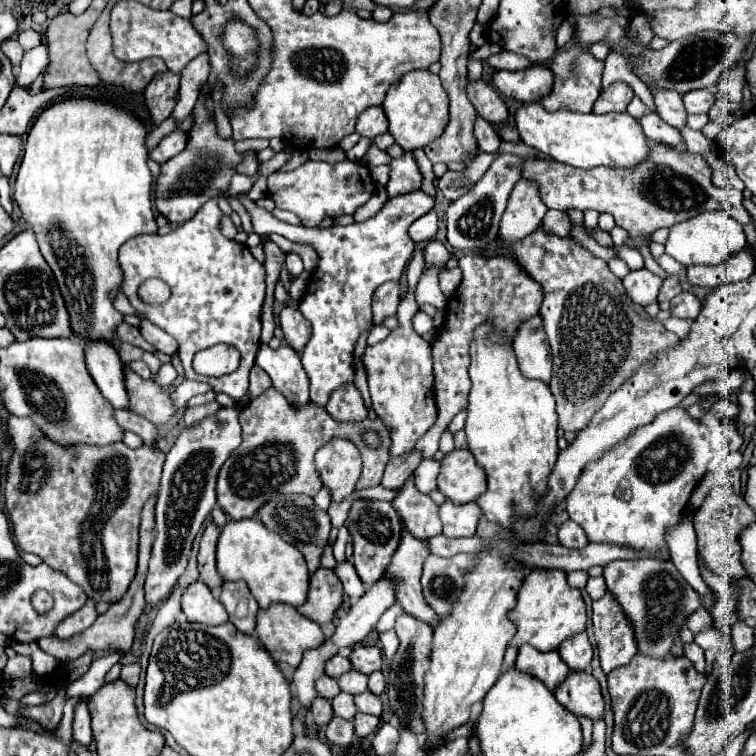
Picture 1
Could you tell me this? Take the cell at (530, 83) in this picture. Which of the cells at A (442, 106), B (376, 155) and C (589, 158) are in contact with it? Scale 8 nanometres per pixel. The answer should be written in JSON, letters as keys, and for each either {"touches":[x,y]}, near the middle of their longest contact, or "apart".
{"A":"apart","B":"apart","C":{"touches":[531,101]}}

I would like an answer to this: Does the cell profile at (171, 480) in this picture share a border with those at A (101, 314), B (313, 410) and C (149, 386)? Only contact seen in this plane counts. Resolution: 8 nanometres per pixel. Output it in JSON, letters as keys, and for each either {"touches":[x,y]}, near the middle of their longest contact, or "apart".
{"A":"apart","B":{"touches":[219,471]},"C":"apart"}

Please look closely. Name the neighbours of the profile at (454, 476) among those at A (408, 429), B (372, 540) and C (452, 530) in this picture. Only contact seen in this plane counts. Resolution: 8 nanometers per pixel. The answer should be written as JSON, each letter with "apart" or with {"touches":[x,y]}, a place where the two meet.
{"A":"apart","B":"apart","C":{"touches":[460,503]}}

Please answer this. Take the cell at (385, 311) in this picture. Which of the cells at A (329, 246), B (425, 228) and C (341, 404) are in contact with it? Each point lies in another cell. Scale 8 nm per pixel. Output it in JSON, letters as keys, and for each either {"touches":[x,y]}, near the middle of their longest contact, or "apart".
{"A":{"touches":[372,296]},"B":"apart","C":"apart"}

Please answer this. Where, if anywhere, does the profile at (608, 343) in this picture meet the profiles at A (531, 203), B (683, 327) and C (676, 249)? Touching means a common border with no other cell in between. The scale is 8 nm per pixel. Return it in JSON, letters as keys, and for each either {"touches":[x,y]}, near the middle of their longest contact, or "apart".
{"A":{"touches":[522,238]},"B":{"touches":[670,331]},"C":"apart"}

